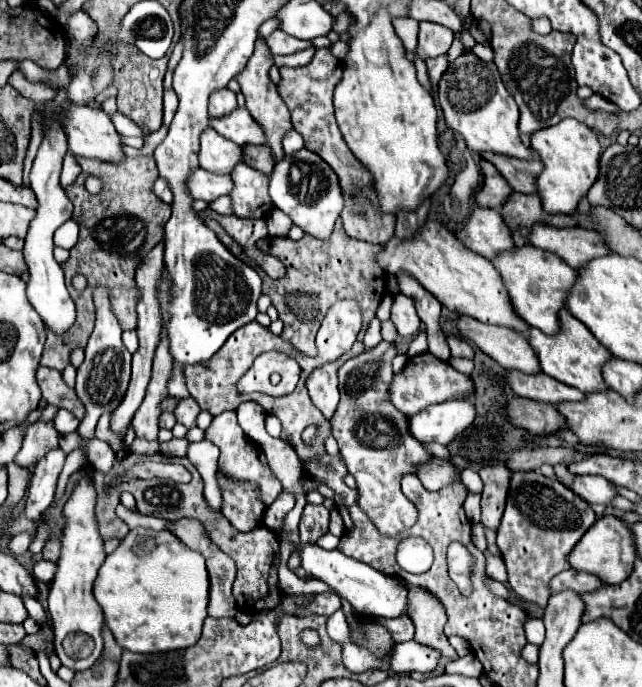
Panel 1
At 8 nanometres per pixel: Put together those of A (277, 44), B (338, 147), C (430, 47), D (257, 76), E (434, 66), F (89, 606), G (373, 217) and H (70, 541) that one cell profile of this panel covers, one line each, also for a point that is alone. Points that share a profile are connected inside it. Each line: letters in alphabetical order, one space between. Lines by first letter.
A
B G
C
D
E
F H

